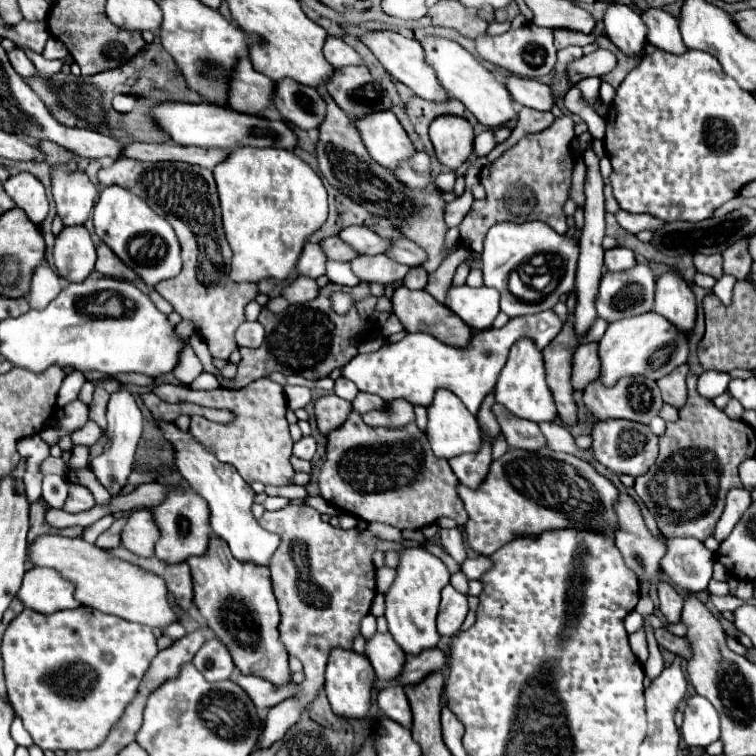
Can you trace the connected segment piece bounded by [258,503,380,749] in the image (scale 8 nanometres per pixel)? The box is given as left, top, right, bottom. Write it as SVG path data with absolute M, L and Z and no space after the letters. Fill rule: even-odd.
M292 503L280 511L266 511L258 523L270 531L280 535L282 543L278 551L274 553L270 561L270 573L272 573L272 587L274 595L280 605L282 621L280 621L280 637L288 649L290 655L298 657L304 665L304 675L306 679L298 685L296 697L290 697L278 705L274 705L268 711L266 717L266 727L262 735L262 743L258 743L258 749L270 747L274 741L282 739L288 727L298 723L302 711L306 711L308 703L322 691L324 687L324 669L328 663L328 655L334 647L342 649L352 649L354 637L360 633L360 621L370 613L372 599L376 595L376 567L372 563L372 555L376 553L376 543L380 541L372 531L358 531L358 529L336 529L328 521L320 517L320 513L308 505L298 505Z

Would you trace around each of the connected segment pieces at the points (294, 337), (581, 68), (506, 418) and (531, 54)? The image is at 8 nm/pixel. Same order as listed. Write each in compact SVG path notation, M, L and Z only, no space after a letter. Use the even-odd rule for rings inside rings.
M328 283L320 289L320 295L306 305L290 305L286 311L278 315L270 311L260 313L260 323L266 329L266 339L258 349L240 347L242 361L238 363L236 373L236 387L246 387L254 379L266 377L274 371L280 371L284 375L302 375L306 379L320 379L328 377L336 367L346 365L356 355L356 339L358 335L364 337L366 325L358 317L358 309L352 307L346 315L336 315L330 309L330 293L336 289L344 289L352 295L352 299L366 299L370 297L368 283L358 283L356 287L342 287Z
M598 49L590 55L584 55L582 59L570 63L566 67L568 75L570 75L570 83L576 83L580 81L582 77L590 77L590 75L596 75L596 77L602 77L606 73L610 73L612 69L616 67L616 57L612 51L608 49Z
M500 403L492 405L492 413L496 415L496 421L498 421L498 425L508 441L508 447L536 451L536 449L542 449L546 445L546 439L540 433L536 423L508 413L506 407L502 407Z
M524 25L516 31L508 31L508 33L498 35L498 37L484 35L482 39L476 39L476 49L478 49L478 55L482 59L506 69L512 75L520 75L520 77L538 79L538 77L548 75L556 67L554 29L542 29L542 27L526 29L526 25Z

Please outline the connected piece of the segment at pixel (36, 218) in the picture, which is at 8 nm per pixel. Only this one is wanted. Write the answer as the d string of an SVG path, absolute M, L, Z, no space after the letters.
M18 173L12 175L8 181L4 181L4 191L10 195L10 199L26 211L28 219L36 225L40 225L48 215L48 199L44 185L38 177L32 173Z

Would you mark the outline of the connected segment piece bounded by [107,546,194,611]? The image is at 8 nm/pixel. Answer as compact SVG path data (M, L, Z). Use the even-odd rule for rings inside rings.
M119 546L115 549L107 550L113 556L125 559L140 567L144 567L146 571L154 573L154 575L162 575L162 579L166 579L166 587L168 593L174 597L176 605L184 611L188 611L192 607L194 601L194 589L192 589L192 579L190 579L190 569L186 563L180 565L164 565L158 559L142 559Z

